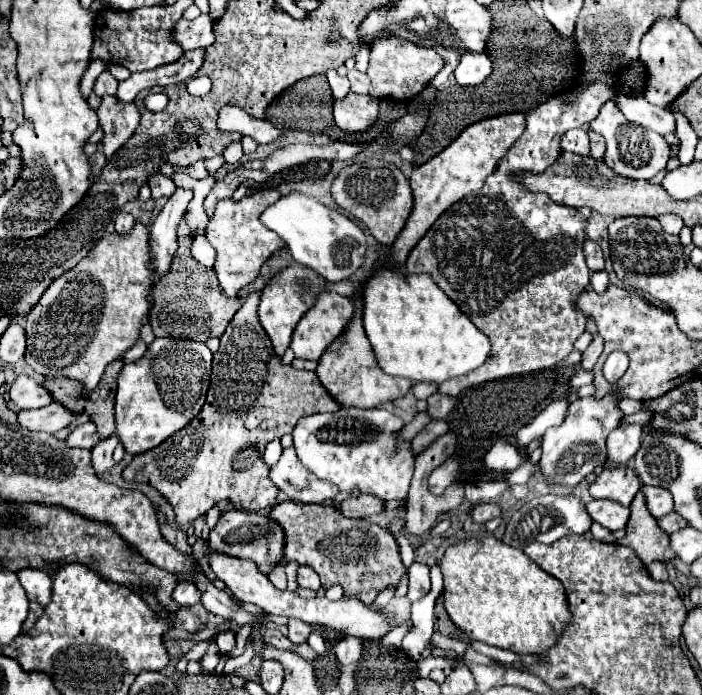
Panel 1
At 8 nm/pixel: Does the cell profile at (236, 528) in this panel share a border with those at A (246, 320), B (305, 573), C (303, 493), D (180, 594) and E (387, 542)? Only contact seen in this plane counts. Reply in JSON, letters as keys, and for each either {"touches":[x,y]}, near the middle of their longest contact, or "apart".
{"A":{"touches":[250,510]},"B":"apart","C":"apart","D":"apart","E":{"touches":[281,528]}}

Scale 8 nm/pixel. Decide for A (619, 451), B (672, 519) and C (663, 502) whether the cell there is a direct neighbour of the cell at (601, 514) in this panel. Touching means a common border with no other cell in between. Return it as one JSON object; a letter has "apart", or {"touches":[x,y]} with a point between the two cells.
{"A":"apart","B":"apart","C":"apart"}

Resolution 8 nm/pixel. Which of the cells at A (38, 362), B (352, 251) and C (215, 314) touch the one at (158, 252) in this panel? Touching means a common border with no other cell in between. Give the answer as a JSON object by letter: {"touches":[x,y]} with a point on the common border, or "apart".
{"A":{"touches":[150,257]},"B":"apart","C":{"touches":[170,262]}}

